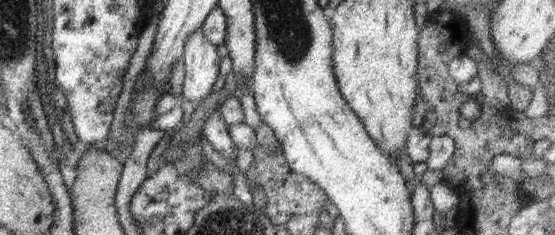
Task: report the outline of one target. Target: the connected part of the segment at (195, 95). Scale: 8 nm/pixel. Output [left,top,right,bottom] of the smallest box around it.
[181,28,220,102]

